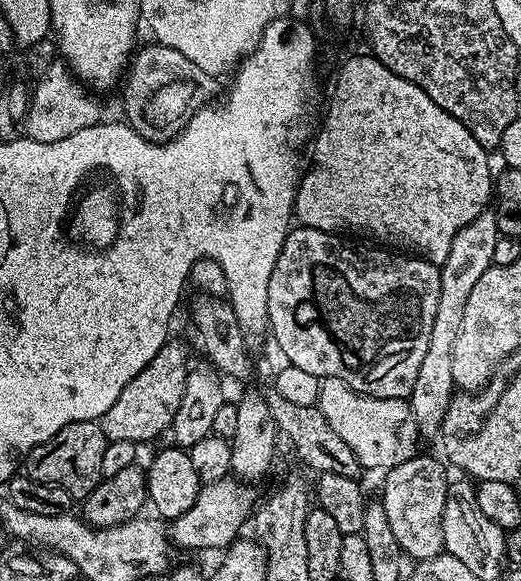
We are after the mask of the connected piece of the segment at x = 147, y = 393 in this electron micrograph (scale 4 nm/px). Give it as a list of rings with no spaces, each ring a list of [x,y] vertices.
[[[167,339],[166,344],[156,350],[156,358],[152,358],[152,362],[148,362],[148,366],[120,390],[120,398],[116,398],[103,414],[100,423],[107,441],[119,440],[142,446],[145,440],[156,439],[165,428],[167,431],[173,425],[176,410],[180,410],[180,398],[184,398],[186,374],[191,367],[185,346],[174,339]]]

